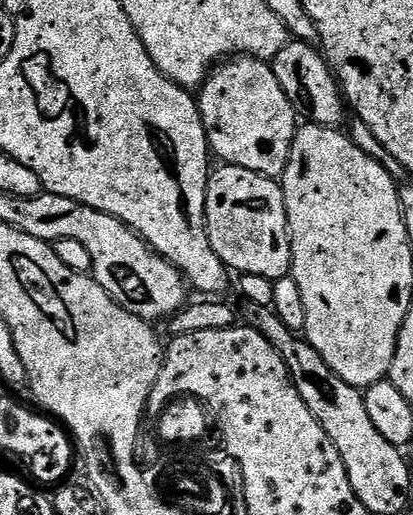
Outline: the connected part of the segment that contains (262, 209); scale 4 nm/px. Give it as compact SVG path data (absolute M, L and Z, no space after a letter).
M222 164L211 173L210 183L206 186L206 227L216 256L231 271L239 275L251 274L264 276L271 280L285 278L291 273L290 265L290 225L286 219L286 201L282 187L273 178L240 168Z

